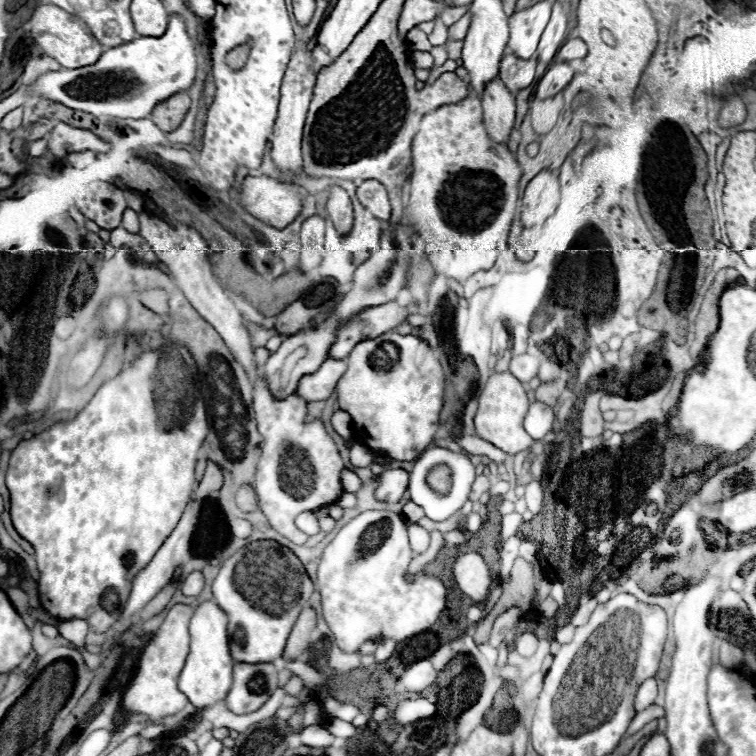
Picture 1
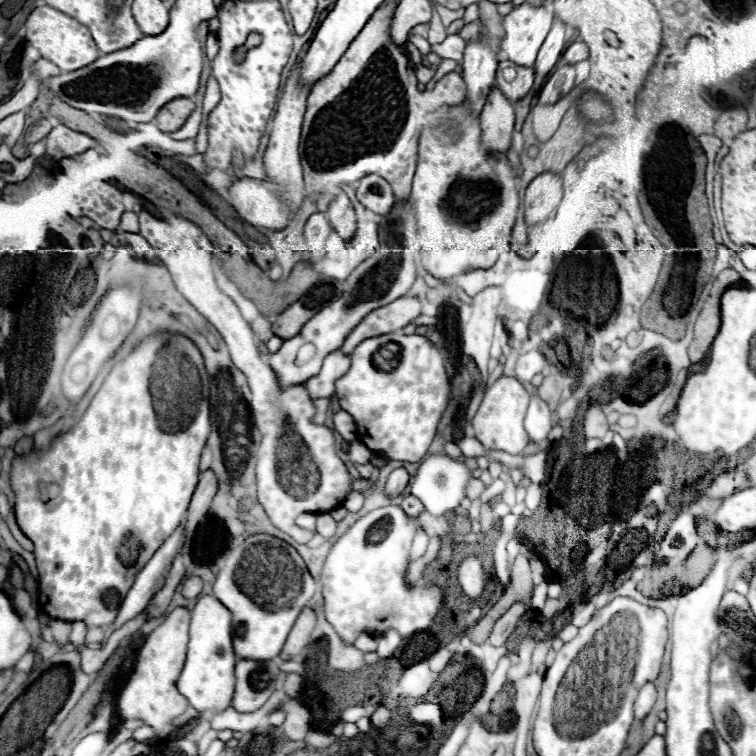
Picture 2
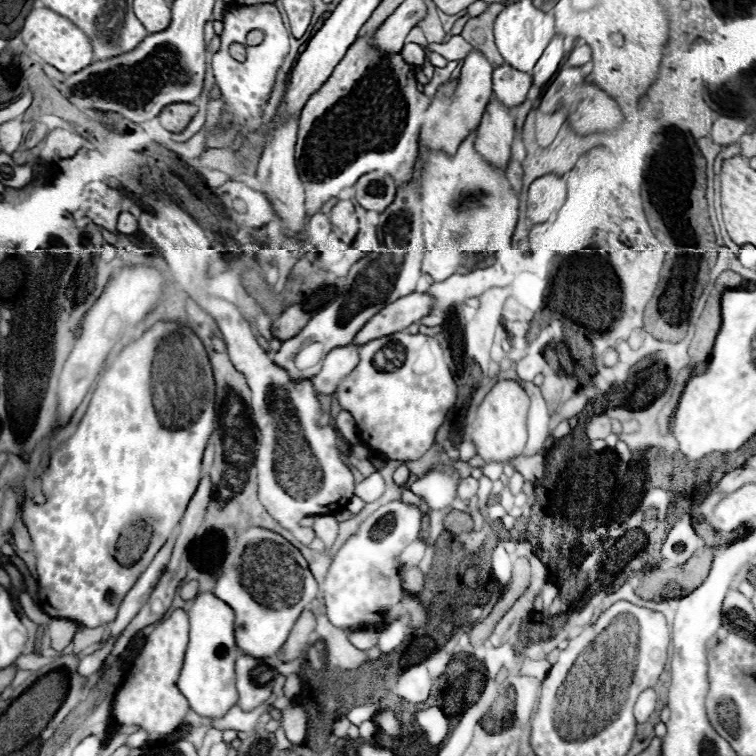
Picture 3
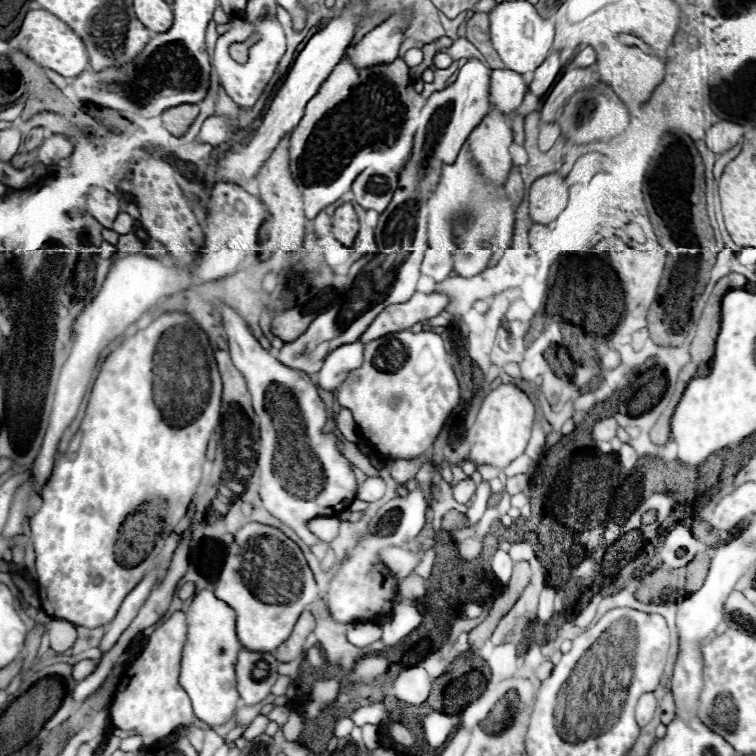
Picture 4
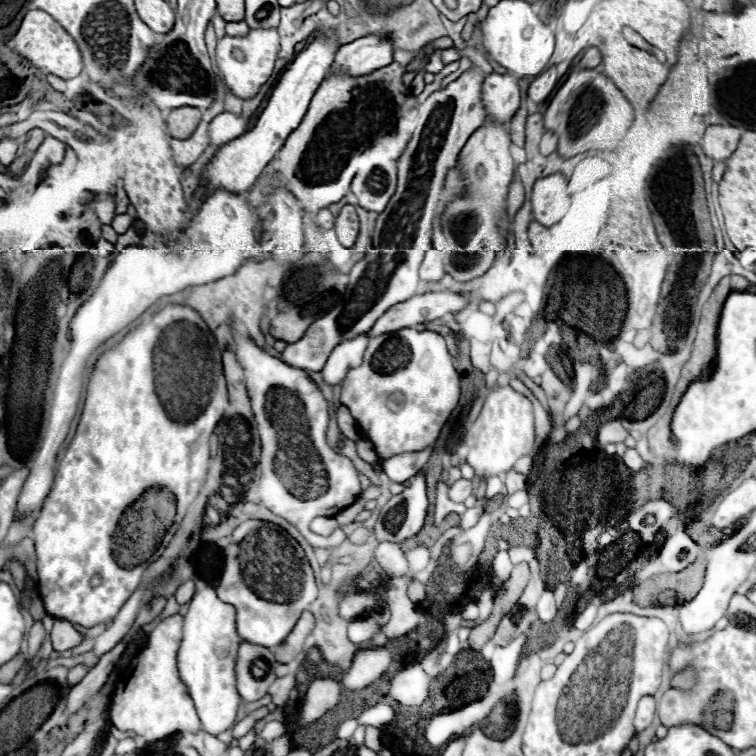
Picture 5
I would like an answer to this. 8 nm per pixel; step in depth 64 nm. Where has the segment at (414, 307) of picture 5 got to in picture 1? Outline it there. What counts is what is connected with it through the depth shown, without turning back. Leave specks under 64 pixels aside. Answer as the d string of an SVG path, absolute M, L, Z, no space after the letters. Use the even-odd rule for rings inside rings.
M388 302L382 306L370 306L362 312L358 312L356 316L352 316L350 320L342 322L336 330L336 340L328 350L328 358L346 358L352 348L368 338L376 338L384 332L388 332L390 328L402 324L408 316L408 310Z

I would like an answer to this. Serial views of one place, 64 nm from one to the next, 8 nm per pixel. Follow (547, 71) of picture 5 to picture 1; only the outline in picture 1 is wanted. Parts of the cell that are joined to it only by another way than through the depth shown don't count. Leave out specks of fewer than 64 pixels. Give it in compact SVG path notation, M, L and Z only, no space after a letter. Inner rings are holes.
M554 2L550 22L546 30L542 32L540 44L538 44L538 62L542 66L550 66L556 50L564 44L566 40L566 24L568 24L568 14L562 2Z

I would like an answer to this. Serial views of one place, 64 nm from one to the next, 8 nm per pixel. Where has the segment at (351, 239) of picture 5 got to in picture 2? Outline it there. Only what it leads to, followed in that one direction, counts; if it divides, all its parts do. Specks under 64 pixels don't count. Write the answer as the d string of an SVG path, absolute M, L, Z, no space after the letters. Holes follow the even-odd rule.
M344 192L336 194L336 198L330 202L328 220L330 220L332 228L338 232L340 238L350 240L354 236L354 232L356 232L356 214L354 214L354 208L352 208L352 204L350 204L350 200Z

